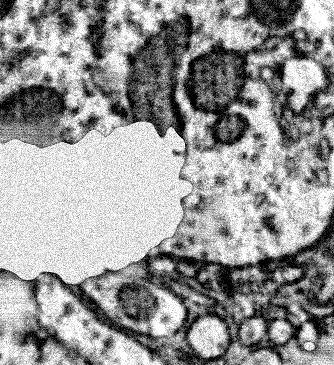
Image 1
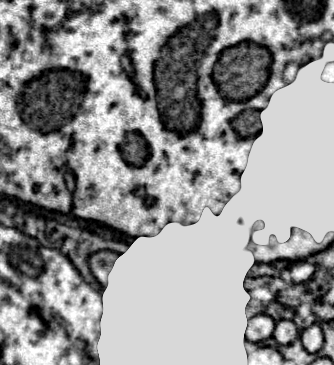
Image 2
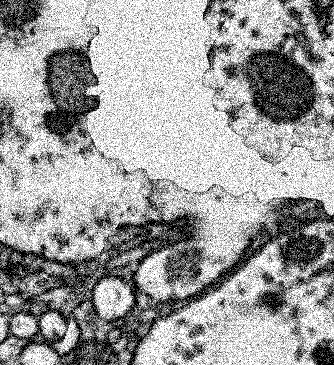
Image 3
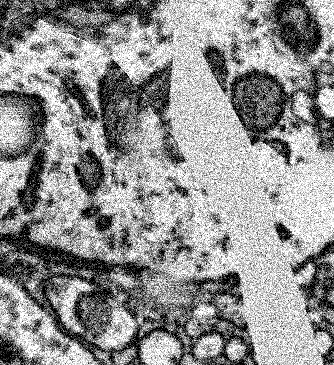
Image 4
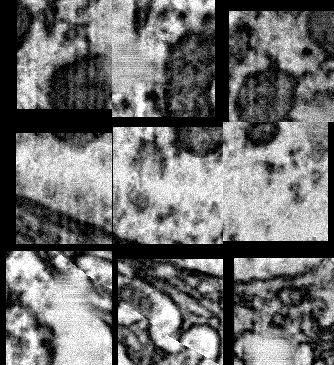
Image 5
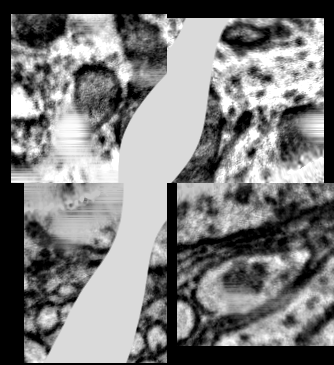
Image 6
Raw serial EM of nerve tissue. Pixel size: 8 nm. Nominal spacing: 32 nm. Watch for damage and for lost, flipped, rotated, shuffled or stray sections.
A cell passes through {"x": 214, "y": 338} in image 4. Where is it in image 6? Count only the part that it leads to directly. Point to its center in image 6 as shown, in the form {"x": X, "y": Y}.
{"x": 157, "y": 339}

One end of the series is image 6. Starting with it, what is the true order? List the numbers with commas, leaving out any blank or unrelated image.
6, 3, 5, 1, 2, 4

